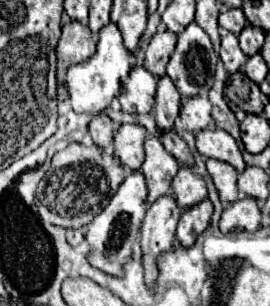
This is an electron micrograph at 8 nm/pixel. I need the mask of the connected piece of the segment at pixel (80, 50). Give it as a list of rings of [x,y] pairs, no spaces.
[[[72,20],[70,24],[62,26],[62,36],[56,46],[58,56],[58,100],[68,98],[66,88],[66,70],[72,64],[80,64],[88,60],[96,52],[96,42],[92,40],[92,32],[88,26]]]

